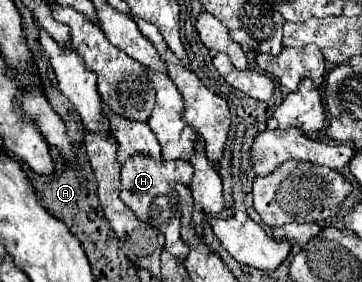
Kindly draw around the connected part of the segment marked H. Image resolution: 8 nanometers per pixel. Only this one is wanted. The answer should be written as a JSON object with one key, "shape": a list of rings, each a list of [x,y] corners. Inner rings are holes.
{"shape":[[[137,153],[131,155],[123,167],[121,167],[121,191],[119,197],[121,201],[127,203],[127,207],[137,215],[139,221],[149,223],[151,227],[157,227],[157,231],[165,237],[165,249],[171,255],[177,255],[177,259],[185,259],[189,249],[179,237],[179,213],[177,213],[177,195],[171,193],[173,189],[169,187],[171,181],[181,181],[189,185],[189,179],[193,177],[193,167],[187,161],[175,159],[175,161],[155,161],[149,155]]]}

